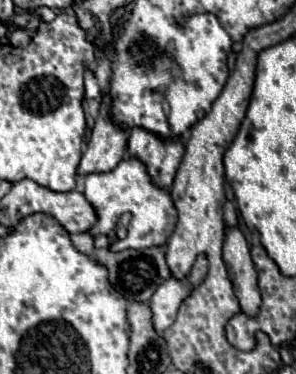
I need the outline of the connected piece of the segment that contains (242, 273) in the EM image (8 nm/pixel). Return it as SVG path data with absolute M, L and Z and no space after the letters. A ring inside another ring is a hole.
M238 227L226 229L224 239L224 263L228 275L234 283L234 293L240 301L240 307L248 315L256 315L260 307L260 291L256 285L256 269L250 259L250 249Z

